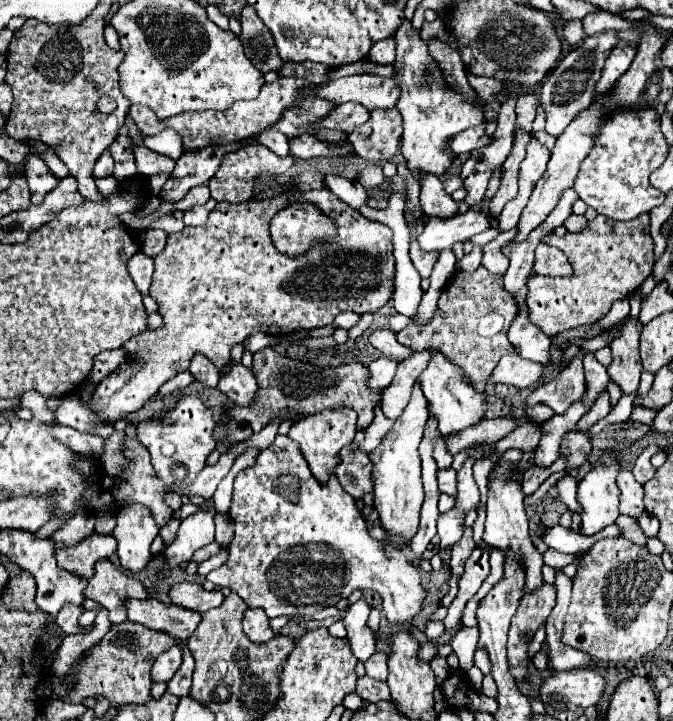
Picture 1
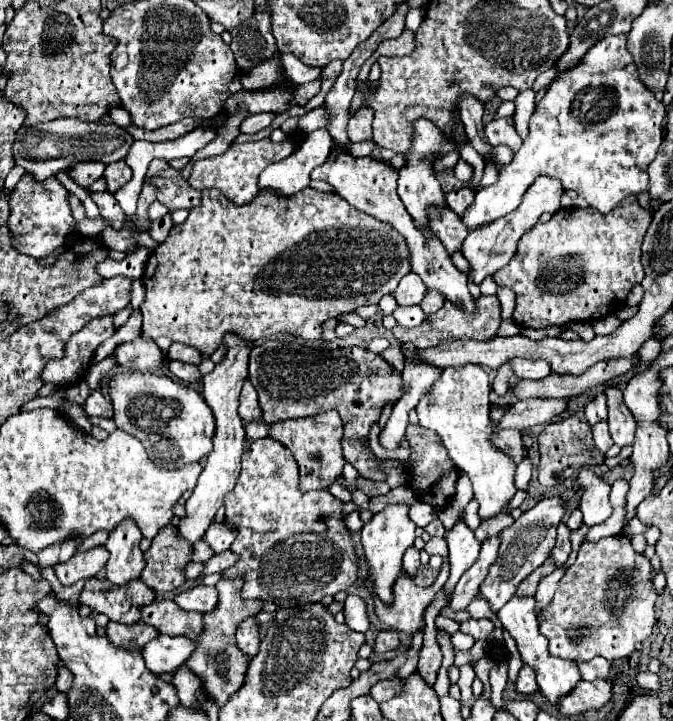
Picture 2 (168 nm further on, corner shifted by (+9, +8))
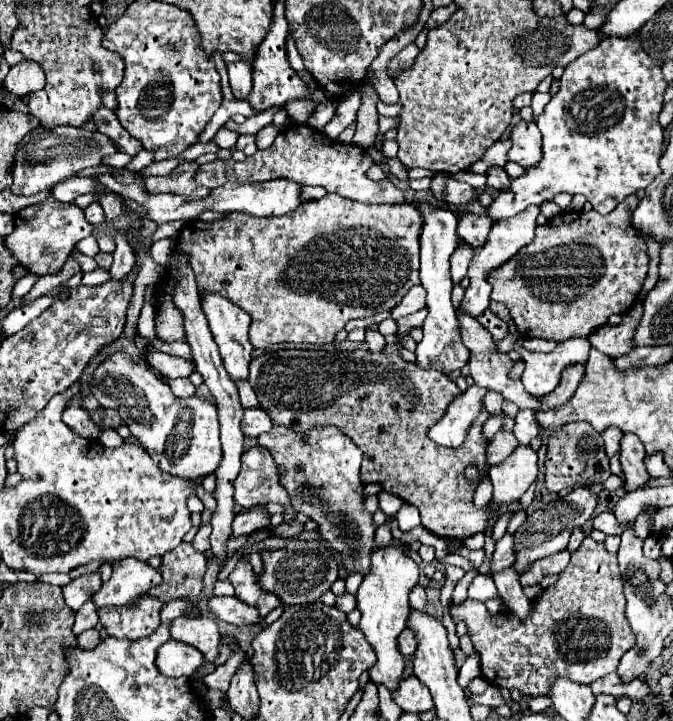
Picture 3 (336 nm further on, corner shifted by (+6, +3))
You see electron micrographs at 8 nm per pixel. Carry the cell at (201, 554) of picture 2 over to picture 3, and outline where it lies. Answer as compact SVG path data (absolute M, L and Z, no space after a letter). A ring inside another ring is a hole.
M201 523L199 527L199 531L197 531L197 535L195 535L195 539L193 539L193 547L197 549L197 551L209 551L209 555L211 555L211 546L209 536L211 534L211 525L210 523Z

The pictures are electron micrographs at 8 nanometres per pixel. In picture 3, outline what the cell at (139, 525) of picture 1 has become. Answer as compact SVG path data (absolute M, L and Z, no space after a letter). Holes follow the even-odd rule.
M117 561L113 563L113 575L103 583L101 591L93 595L97 609L103 607L129 607L155 585L161 585L161 573L143 561Z

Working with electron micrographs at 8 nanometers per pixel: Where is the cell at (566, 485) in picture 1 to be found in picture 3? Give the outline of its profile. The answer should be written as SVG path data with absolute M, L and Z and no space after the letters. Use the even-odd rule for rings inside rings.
M585 537L583 545L571 555L571 563L563 569L557 583L531 603L533 611L525 621L517 619L509 609L489 613L483 601L469 597L449 607L451 619L467 625L467 635L481 657L481 673L495 687L517 689L521 695L537 697L549 695L557 677L591 685L595 679L615 671L623 653L635 645L623 613L625 597L617 555L609 555L605 545L595 543L591 537ZM581 615L595 621L581 621Z

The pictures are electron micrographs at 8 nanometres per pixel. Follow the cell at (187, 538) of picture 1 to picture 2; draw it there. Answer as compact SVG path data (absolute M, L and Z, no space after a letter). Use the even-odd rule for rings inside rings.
M226 336L224 344L228 348L226 358L222 360L222 364L218 364L212 370L208 380L202 378L202 384L204 384L202 396L214 412L216 432L212 438L214 450L208 454L208 462L206 462L206 466L198 478L198 484L196 484L192 496L186 500L186 514L180 518L180 524L178 524L178 538L188 540L190 544L194 544L196 540L200 540L204 536L204 532L208 530L208 526L214 520L214 514L224 504L226 496L230 494L230 490L234 488L234 484L240 476L240 458L244 452L244 436L246 434L244 434L244 422L238 416L238 396L240 396L242 382L248 376L248 352L250 352L250 348L246 348L238 336Z

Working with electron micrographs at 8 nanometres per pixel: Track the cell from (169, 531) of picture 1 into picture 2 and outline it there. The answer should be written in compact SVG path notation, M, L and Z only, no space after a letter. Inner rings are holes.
M168 524L152 540L152 546L144 554L146 566L142 570L142 582L158 592L170 592L186 582L182 568L190 562L192 546L176 538L176 528Z

